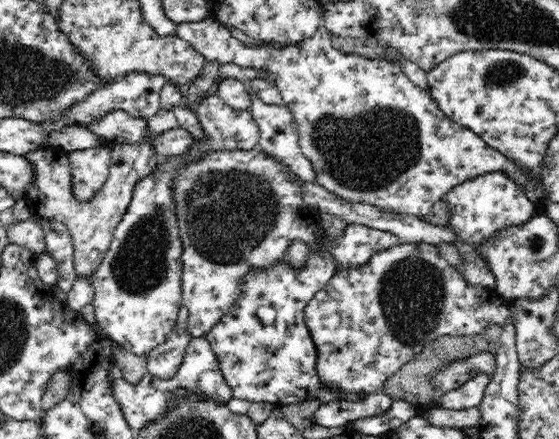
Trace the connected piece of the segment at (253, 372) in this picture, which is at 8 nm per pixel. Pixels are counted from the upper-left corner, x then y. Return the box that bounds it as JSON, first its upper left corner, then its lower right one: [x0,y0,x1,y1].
[205,248,369,406]

